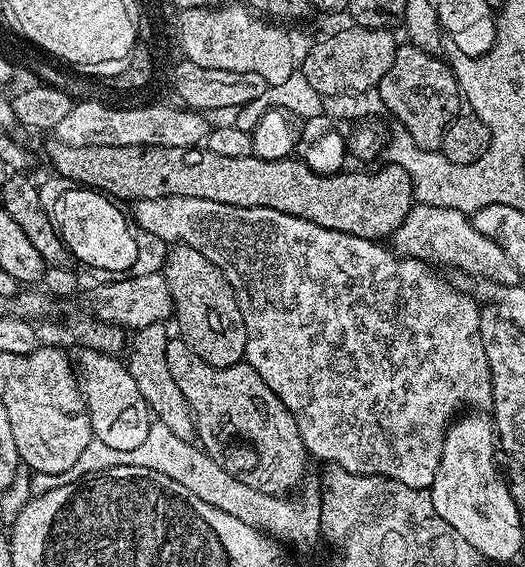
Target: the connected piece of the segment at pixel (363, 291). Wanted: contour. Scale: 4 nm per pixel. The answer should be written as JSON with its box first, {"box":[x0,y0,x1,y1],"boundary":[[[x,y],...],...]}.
{"box":[134,195,492,490],"boundary":[[[186,195],[142,199],[135,202],[134,209],[136,224],[150,231],[150,235],[158,235],[158,239],[165,243],[189,245],[194,247],[194,251],[202,251],[202,255],[206,255],[206,259],[210,259],[210,263],[217,265],[222,275],[226,275],[230,287],[236,292],[240,310],[244,313],[244,356],[247,364],[252,365],[254,371],[262,375],[262,383],[266,383],[266,387],[270,387],[270,391],[274,391],[274,395],[282,399],[294,423],[298,425],[298,435],[302,435],[302,443],[315,460],[317,457],[320,463],[337,465],[358,475],[389,477],[406,483],[406,487],[431,490],[438,463],[442,459],[444,436],[449,425],[461,411],[484,411],[492,404],[490,363],[486,359],[486,347],[482,347],[480,338],[482,309],[479,309],[481,306],[473,296],[467,297],[466,294],[451,289],[438,274],[431,273],[428,270],[431,268],[422,260],[399,257],[383,244],[346,235],[342,231],[318,227],[318,223],[286,215],[282,211],[262,207],[230,207],[226,203],[214,203],[214,199],[194,199]]]}

